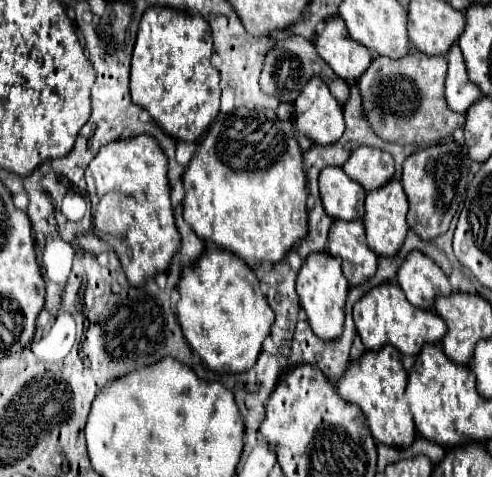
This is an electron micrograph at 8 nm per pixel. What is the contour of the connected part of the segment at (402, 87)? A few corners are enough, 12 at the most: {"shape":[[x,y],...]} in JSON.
{"shape":[[377,55],[357,83],[373,131],[423,145],[463,115],[445,103],[447,61]]}

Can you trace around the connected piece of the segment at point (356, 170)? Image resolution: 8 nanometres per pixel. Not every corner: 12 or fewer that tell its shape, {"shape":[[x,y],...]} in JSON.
{"shape":[[359,147],[343,165],[367,191],[395,175],[393,157]]}

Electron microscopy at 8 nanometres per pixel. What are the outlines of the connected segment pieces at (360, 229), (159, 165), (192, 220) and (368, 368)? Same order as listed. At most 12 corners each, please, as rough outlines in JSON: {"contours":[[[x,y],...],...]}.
{"contours":[[[337,219],[329,255],[341,257],[351,287],[377,271],[359,219]],[[107,143],[85,171],[93,233],[133,287],[167,271],[177,233],[167,155]],[[219,115],[183,217],[249,267],[307,233],[293,123]],[[385,345],[353,361],[341,399],[361,407],[377,443],[417,435],[401,353]]]}

